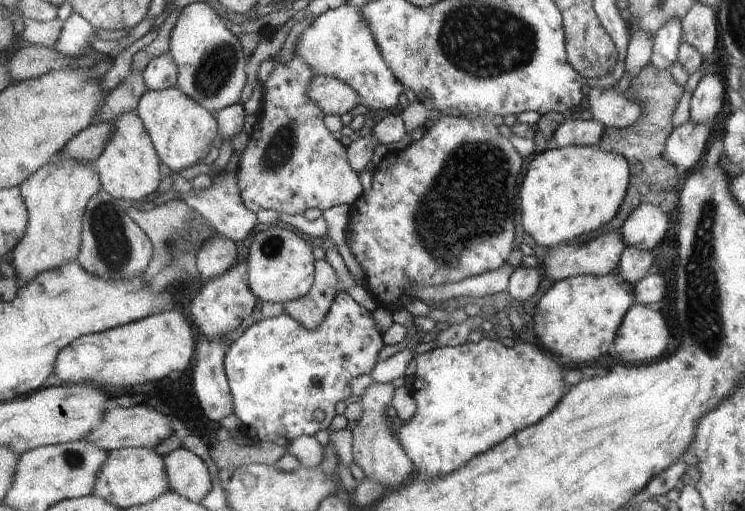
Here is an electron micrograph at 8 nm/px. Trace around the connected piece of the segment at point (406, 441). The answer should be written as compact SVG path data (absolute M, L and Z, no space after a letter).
M485 337L478 343L467 342L461 346L424 347L415 359L416 372L407 385L415 398L417 412L411 420L394 420L393 423L397 440L400 440L417 472L429 478L449 476L471 458L513 436L517 430L537 424L537 420L547 416L560 402L566 387L555 356L533 342L518 340L514 347L508 348L500 340Z

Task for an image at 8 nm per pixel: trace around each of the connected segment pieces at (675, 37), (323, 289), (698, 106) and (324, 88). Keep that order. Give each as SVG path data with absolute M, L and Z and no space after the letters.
M667 20L653 35L649 64L655 70L668 69L677 60L681 41L680 20Z
M316 260L315 266L316 279L311 292L284 304L285 315L289 314L309 330L317 330L325 322L342 286L337 271L327 260Z
M707 74L699 80L690 94L689 120L695 124L710 125L720 112L726 90L717 74Z
M317 75L309 86L309 98L325 114L343 116L361 104L361 96L337 77Z

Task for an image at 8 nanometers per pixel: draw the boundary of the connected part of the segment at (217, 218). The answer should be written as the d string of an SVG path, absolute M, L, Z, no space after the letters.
M179 172L170 173L172 173L173 179L172 188L179 192L180 198L195 210L195 212L199 212L201 216L205 216L205 220L209 220L209 226L215 228L217 233L229 237L231 240L241 242L259 224L257 223L255 212L244 205L236 172L221 172L217 174L214 176L213 186L209 190L203 190L203 192L193 190L193 184L191 184L190 180L186 180L180 176Z

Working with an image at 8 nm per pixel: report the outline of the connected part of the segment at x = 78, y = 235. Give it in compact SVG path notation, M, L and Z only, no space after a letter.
M54 159L20 189L29 209L28 230L12 252L9 263L19 277L19 285L23 286L35 280L41 272L61 268L69 260L78 260L89 201L103 189L94 164L73 159L59 162Z

